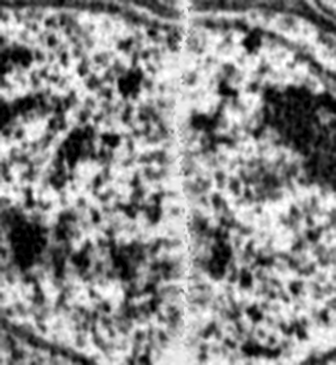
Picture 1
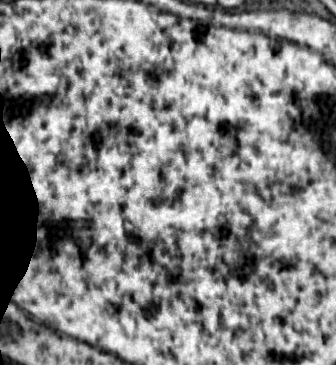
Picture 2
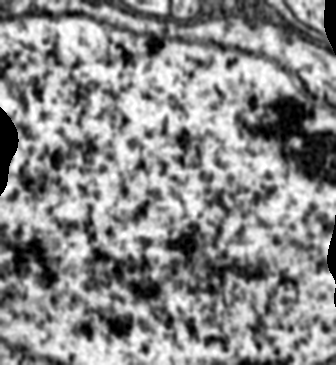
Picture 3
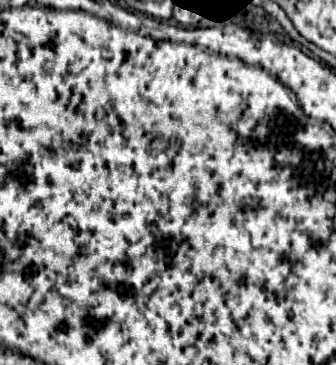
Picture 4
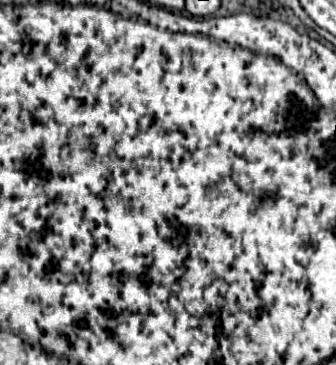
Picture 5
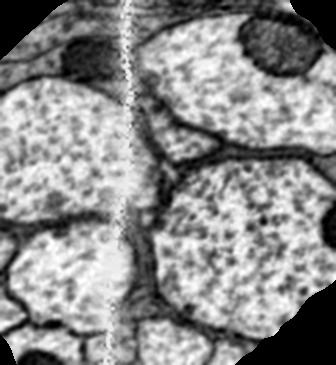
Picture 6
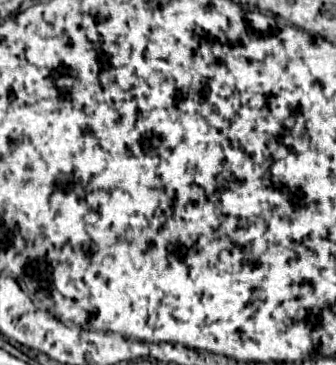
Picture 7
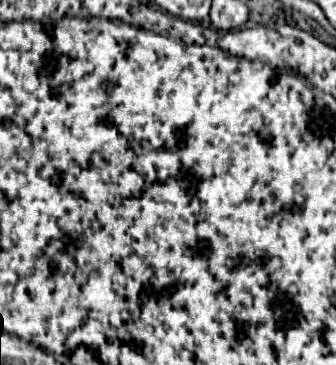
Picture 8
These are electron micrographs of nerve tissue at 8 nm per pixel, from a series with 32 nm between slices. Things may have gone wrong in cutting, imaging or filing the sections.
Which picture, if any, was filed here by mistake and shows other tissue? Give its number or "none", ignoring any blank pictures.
6

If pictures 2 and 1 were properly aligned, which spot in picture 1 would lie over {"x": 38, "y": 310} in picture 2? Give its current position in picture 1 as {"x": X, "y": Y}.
{"x": 12, "y": 318}

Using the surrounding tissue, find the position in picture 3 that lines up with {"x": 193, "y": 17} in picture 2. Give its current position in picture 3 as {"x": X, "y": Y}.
{"x": 147, "y": 32}

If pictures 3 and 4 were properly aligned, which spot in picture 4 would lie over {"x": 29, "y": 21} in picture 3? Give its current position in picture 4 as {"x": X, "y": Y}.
{"x": 31, "y": 14}

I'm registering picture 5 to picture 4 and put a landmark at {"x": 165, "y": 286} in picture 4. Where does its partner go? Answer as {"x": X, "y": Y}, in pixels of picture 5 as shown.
{"x": 184, "y": 278}

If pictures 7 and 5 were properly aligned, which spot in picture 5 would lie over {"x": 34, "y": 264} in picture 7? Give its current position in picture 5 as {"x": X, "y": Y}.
{"x": 301, "y": 121}

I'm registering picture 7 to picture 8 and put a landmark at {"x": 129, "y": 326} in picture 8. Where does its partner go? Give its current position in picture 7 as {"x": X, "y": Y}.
{"x": 217, "y": 58}

